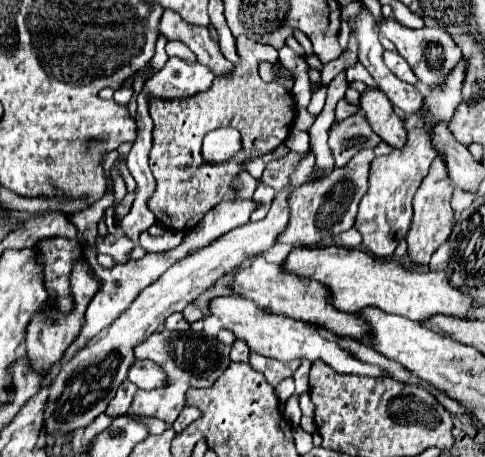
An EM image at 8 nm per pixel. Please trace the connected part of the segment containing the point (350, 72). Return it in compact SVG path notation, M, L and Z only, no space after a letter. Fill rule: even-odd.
M357 62L355 66L346 70L346 78L348 82L360 81L366 85L373 84L374 88L378 87L375 80L360 62Z

